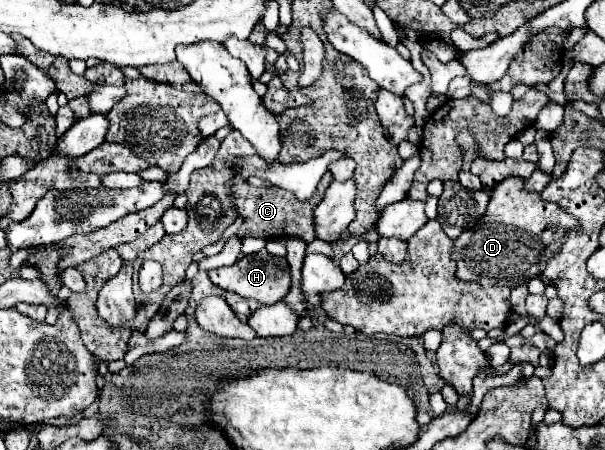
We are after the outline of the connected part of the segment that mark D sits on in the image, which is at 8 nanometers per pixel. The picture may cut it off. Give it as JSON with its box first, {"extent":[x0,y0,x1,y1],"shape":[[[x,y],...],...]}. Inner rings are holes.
{"extent":[452,178,578,286],"shape":[[[506,178],[490,194],[490,204],[482,220],[454,240],[452,258],[458,262],[458,278],[478,280],[482,286],[518,286],[542,274],[550,256],[562,248],[566,232],[578,228],[578,220],[562,212],[558,204],[544,202],[540,194],[526,192],[522,178]]]}

